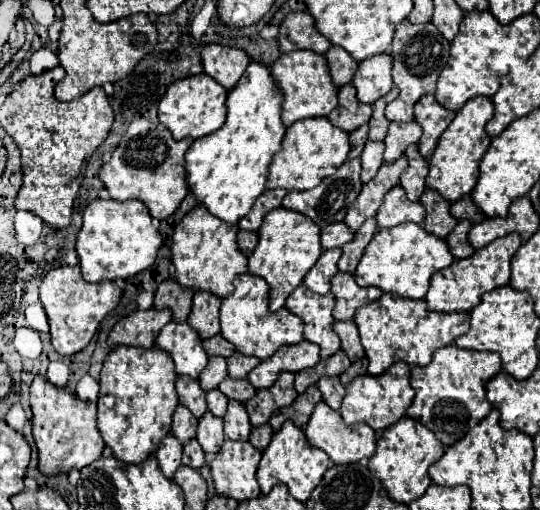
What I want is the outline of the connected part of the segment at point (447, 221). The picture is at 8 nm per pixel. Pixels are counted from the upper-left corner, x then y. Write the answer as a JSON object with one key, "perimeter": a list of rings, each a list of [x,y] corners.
{"perimeter":[[[431,188],[423,192],[423,198],[419,202],[427,210],[425,230],[439,238],[445,238],[457,224],[457,220],[451,216],[451,210],[449,210],[451,202],[447,202],[439,192],[435,192]]]}

